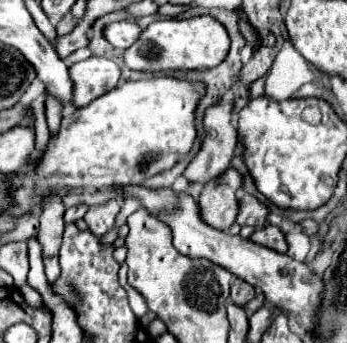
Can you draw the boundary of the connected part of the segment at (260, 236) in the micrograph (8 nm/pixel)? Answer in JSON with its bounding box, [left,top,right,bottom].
[249,225,287,253]

